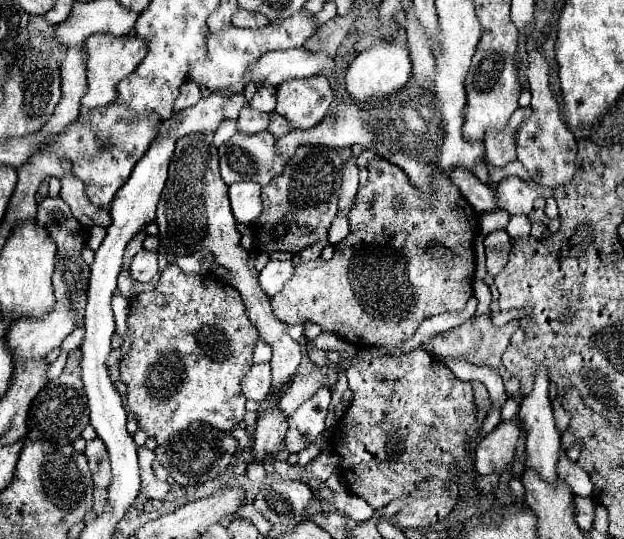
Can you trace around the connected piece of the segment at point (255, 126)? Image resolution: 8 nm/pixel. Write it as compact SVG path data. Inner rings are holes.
M246 105L238 117L238 131L244 131L244 133L266 131L266 127L270 125L270 117L272 117L272 113L260 113Z

